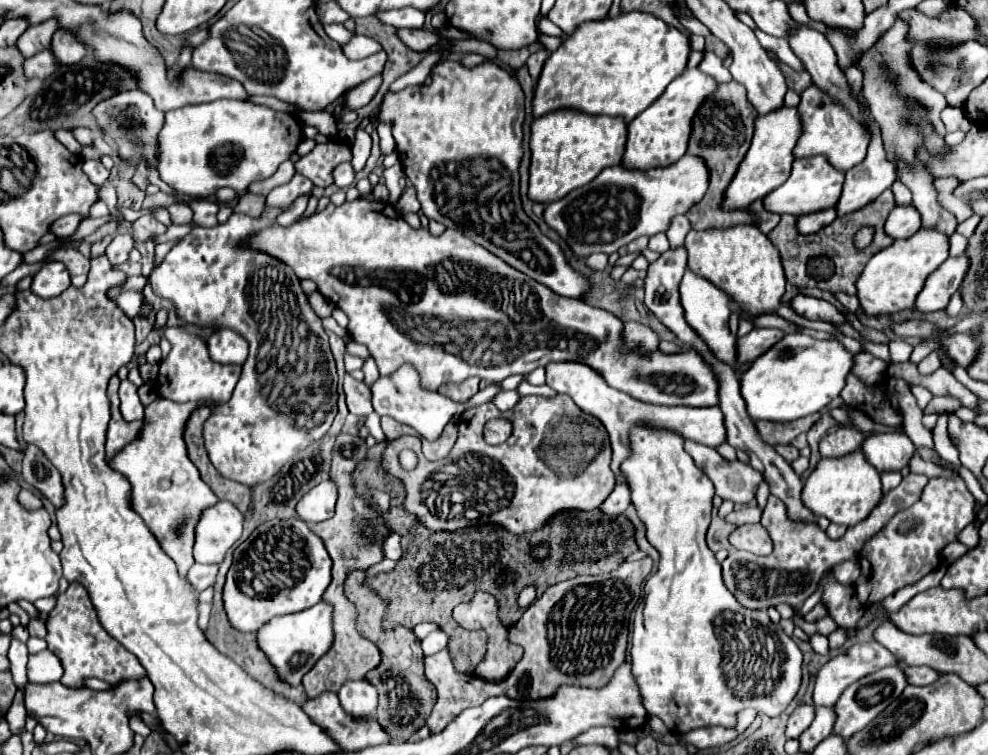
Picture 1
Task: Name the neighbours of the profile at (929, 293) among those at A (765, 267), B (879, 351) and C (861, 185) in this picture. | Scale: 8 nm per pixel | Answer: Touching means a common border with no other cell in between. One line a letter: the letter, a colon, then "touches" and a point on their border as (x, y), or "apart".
A: apart
B: apart
C: apart

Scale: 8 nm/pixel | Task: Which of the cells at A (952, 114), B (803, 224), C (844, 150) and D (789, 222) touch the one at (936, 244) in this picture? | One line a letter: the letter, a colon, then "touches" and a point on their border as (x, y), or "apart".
A: apart
B: apart
C: apart
D: touches (867, 262)

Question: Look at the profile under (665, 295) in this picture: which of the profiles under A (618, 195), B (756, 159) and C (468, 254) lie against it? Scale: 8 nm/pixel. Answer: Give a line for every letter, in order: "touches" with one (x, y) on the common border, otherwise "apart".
A: apart
B: apart
C: touches (699, 351)

